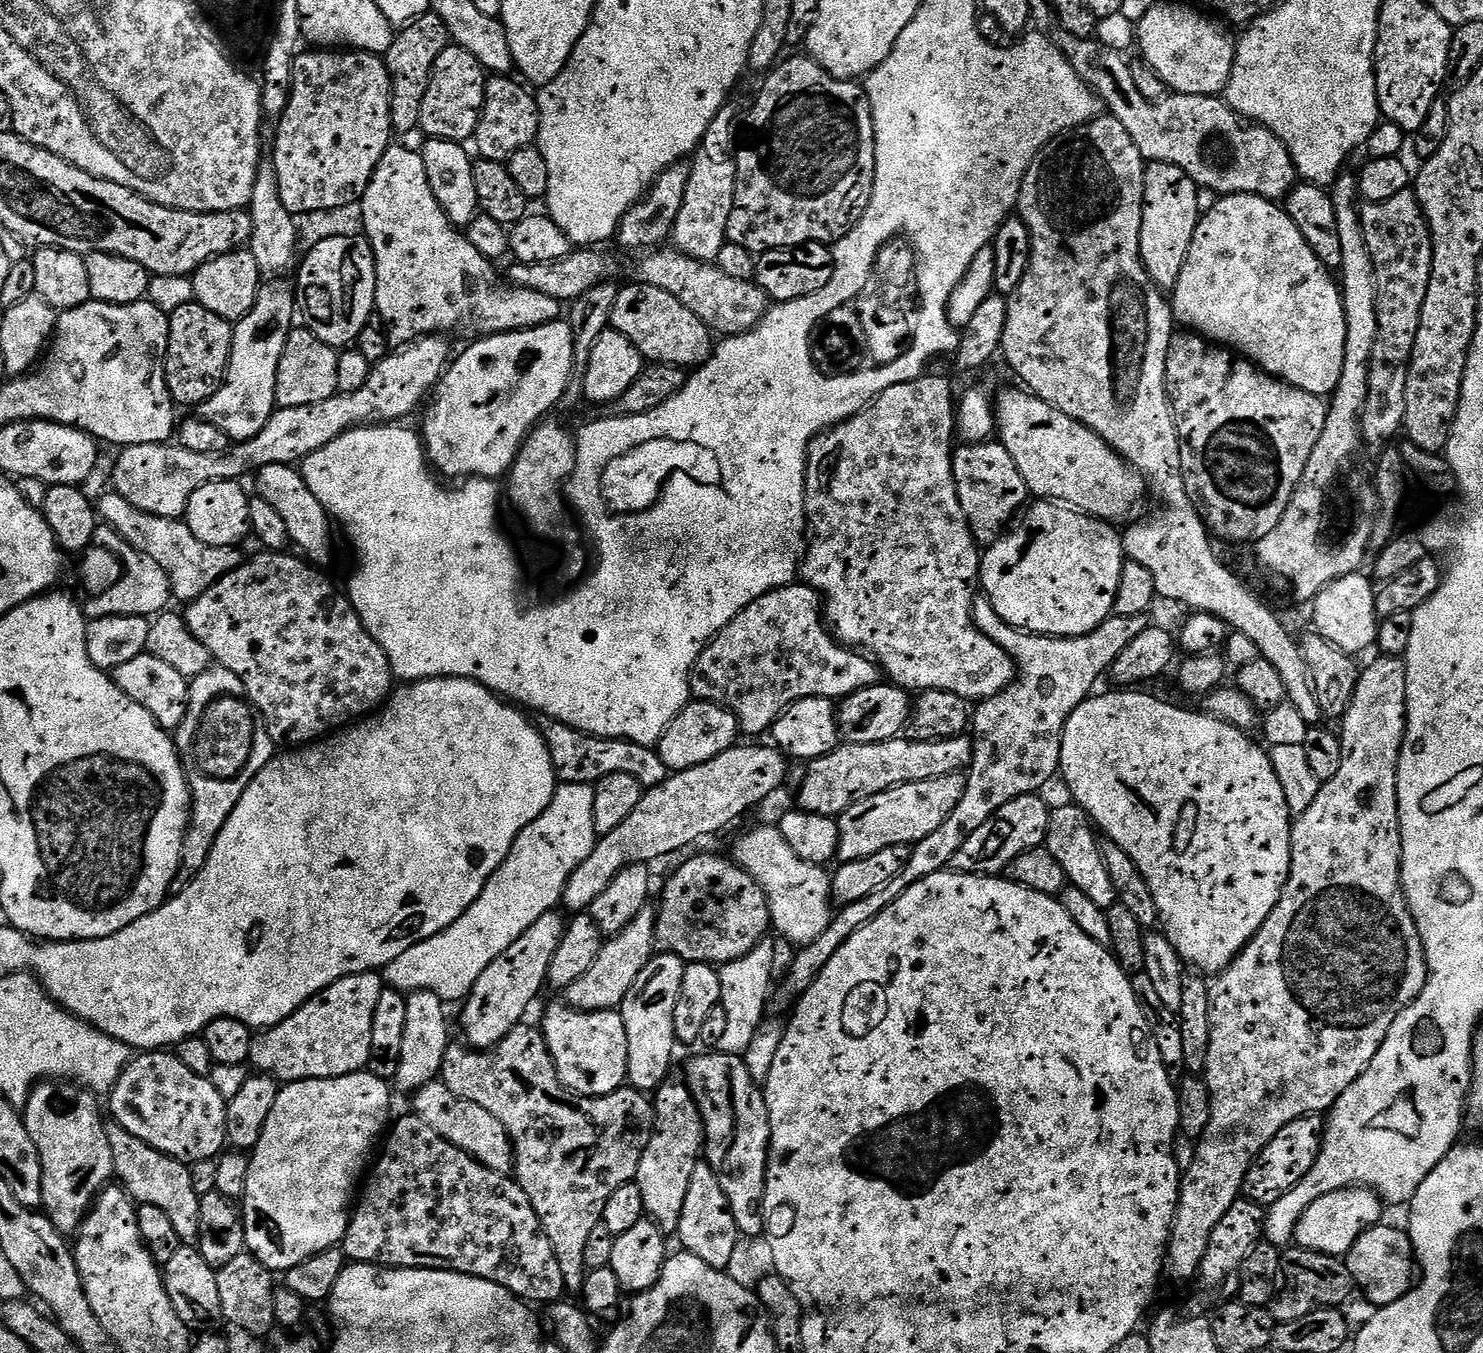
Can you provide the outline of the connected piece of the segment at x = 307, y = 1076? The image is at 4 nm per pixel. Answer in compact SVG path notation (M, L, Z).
M379 971L363 972L342 978L314 998L310 998L290 1018L263 1029L252 1041L250 1064L257 1073L273 1076L277 1082L293 1080L333 1080L346 1074L365 1071L370 1058L370 1030L374 1030L374 1010L382 998L386 981Z

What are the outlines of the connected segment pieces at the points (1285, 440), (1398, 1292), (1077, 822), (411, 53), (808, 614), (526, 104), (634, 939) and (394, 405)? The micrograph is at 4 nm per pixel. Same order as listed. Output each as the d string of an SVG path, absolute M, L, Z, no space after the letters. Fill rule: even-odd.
M1191 330L1181 333L1173 335L1170 342L1164 383L1180 439L1180 467L1184 469L1189 489L1206 513L1211 531L1224 540L1251 545L1266 538L1282 522L1282 514L1306 470L1306 462L1314 454L1318 438L1322 438L1328 404L1319 396L1269 376L1251 360Z
M1387 1222L1365 1227L1364 1233L1350 1246L1346 1263L1352 1283L1376 1308L1398 1302L1414 1287L1414 1253L1412 1239L1403 1227L1391 1228Z
M1067 803L1061 808L1053 807L1048 813L1046 846L1050 854L1054 854L1058 866L1062 866L1071 887L1082 890L1082 894L1088 895L1097 906L1102 906L1105 910L1110 909L1117 904L1114 882L1110 882L1110 873L1106 870L1101 841L1096 841L1097 829L1079 804Z
M431 10L403 25L393 35L392 45L386 53L386 63L392 87L392 131L416 132L420 127L422 114L422 98L426 98L426 86L430 82L430 74L434 70L434 62L444 48L449 47L450 37L442 18Z
M793 582L781 588L775 588L766 594L762 594L762 598L750 602L750 606L746 606L746 610L742 610L742 614L735 616L734 619L704 647L702 654L698 658L698 662L694 662L692 676L688 679L692 687L692 700L705 700L711 704L720 704L723 708L729 708L729 710L736 715L736 720L740 723L741 733L748 738L763 737L760 735L762 735L763 732L765 735L765 733L771 729L775 720L777 720L790 705L794 702L798 702L802 698L826 698L833 702L839 702L843 700L845 696L854 694L858 690L881 683L881 680L882 672L875 660L841 644L840 641L832 635L824 618L820 593L814 591L810 585L803 582Z
M492 74L484 81L484 105L478 118L474 145L481 160L506 162L514 150L533 147L540 134L540 107L533 89L508 74Z
M655 907L644 908L642 914L638 914L638 918L630 922L630 926L626 926L626 930L605 939L597 960L590 965L590 970L586 970L586 974L582 974L578 982L563 989L562 996L568 1007L576 1008L579 1012L611 1012L619 1009L630 986L634 986L638 974L642 974L646 962L657 955L656 914Z
M433 334L422 336L413 340L411 344L401 347L387 355L384 360L372 365L370 378L366 378L366 386L353 392L340 392L335 396L326 398L326 402L313 402L310 406L290 406L289 408L277 407L273 412L270 422L254 434L254 438L233 443L227 452L199 452L186 450L179 442L167 444L129 444L119 449L120 457L112 468L111 487L131 508L142 510L146 514L154 514L158 518L179 520L183 517L186 506L190 502L190 494L210 482L219 480L243 481L244 475L255 473L262 466L271 464L299 465L310 454L322 450L330 442L334 442L343 432L351 432L353 428L365 426L388 426L393 422L400 422L403 416L408 416L420 403L425 403L426 397L439 384L449 363L448 344L443 335Z

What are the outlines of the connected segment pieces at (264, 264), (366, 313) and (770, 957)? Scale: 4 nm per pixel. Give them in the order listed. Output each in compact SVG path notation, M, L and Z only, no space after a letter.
M261 159L256 171L254 194L250 198L246 211L252 217L252 237L248 239L246 247L249 252L254 254L254 262L258 262L261 277L280 278L288 274L284 272L290 271L289 273L291 273L298 264L298 252L296 256L296 224L298 224L298 220L286 210L286 206L282 206L282 194L278 194L278 174L274 170L271 159Z
M328 236L320 240L308 253L303 253L295 273L294 287L298 301L298 312L303 323L322 342L337 350L347 349L355 345L360 332L370 324L376 307L376 259L372 253L372 244L367 236Z
M768 938L761 940L754 950L750 950L750 954L719 969L722 982L720 1004L726 1010L726 1030L722 1033L719 1051L743 1054L753 1041L755 1032L765 1023L764 1007L770 1004L770 993L774 988L772 967L776 964L776 948L770 941Z

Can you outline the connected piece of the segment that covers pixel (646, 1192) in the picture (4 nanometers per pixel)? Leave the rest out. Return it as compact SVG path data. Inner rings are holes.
M675 1078L660 1085L654 1093L656 1121L652 1127L652 1137L642 1154L642 1162L638 1162L635 1183L642 1190L642 1202L647 1219L652 1220L666 1234L675 1233L678 1222L682 1218L682 1205L686 1203L686 1189L690 1187L690 1174L694 1174L694 1166L701 1163L704 1151L704 1120L700 1116L698 1106L690 1094L687 1083L680 1084Z

